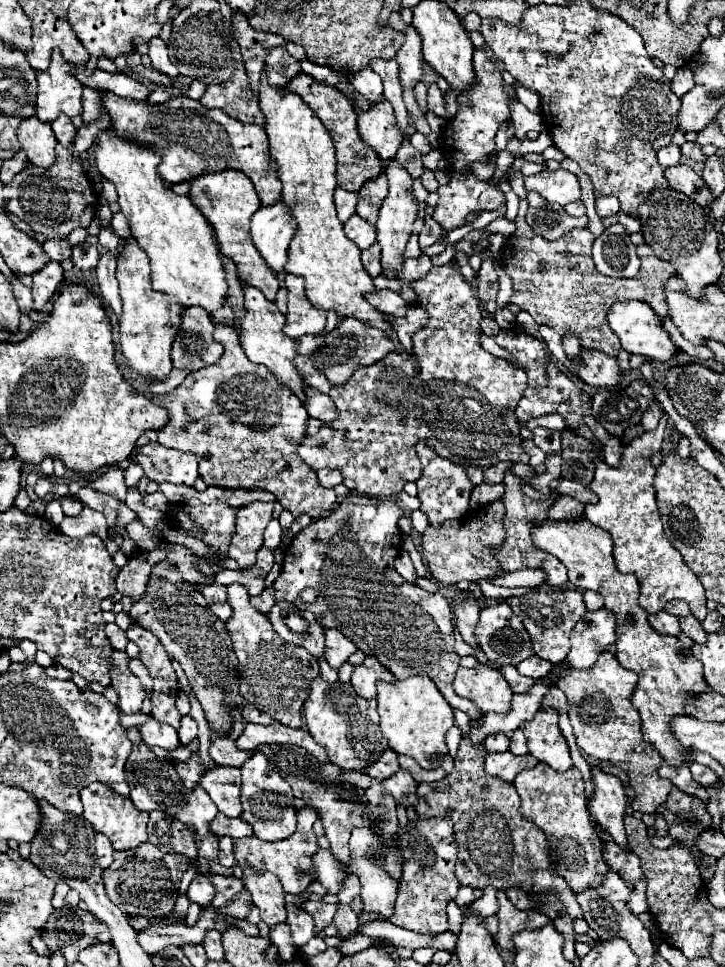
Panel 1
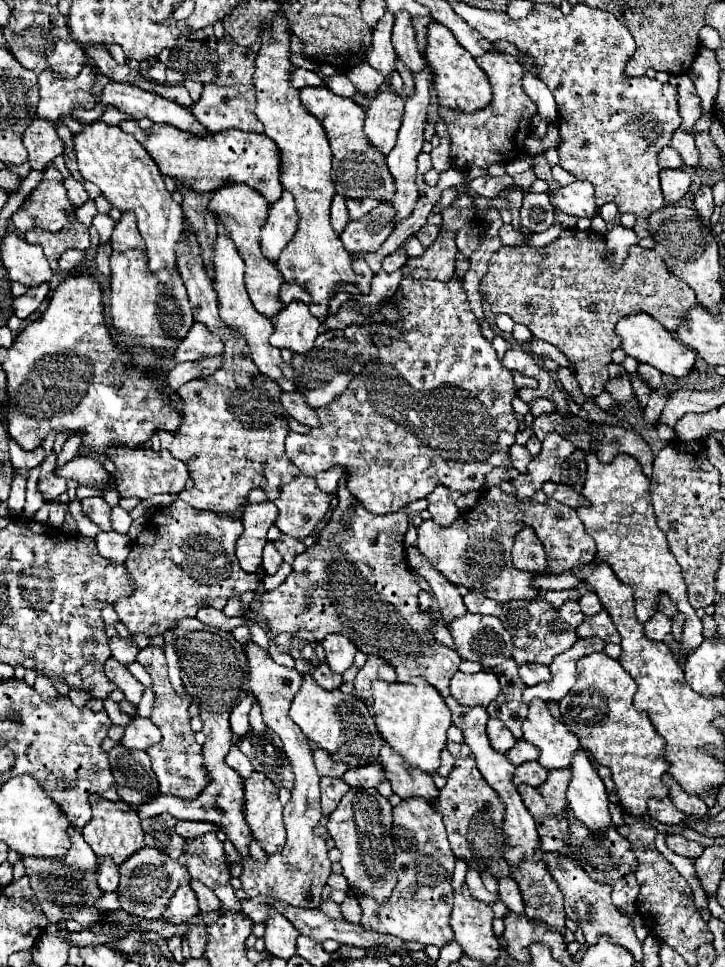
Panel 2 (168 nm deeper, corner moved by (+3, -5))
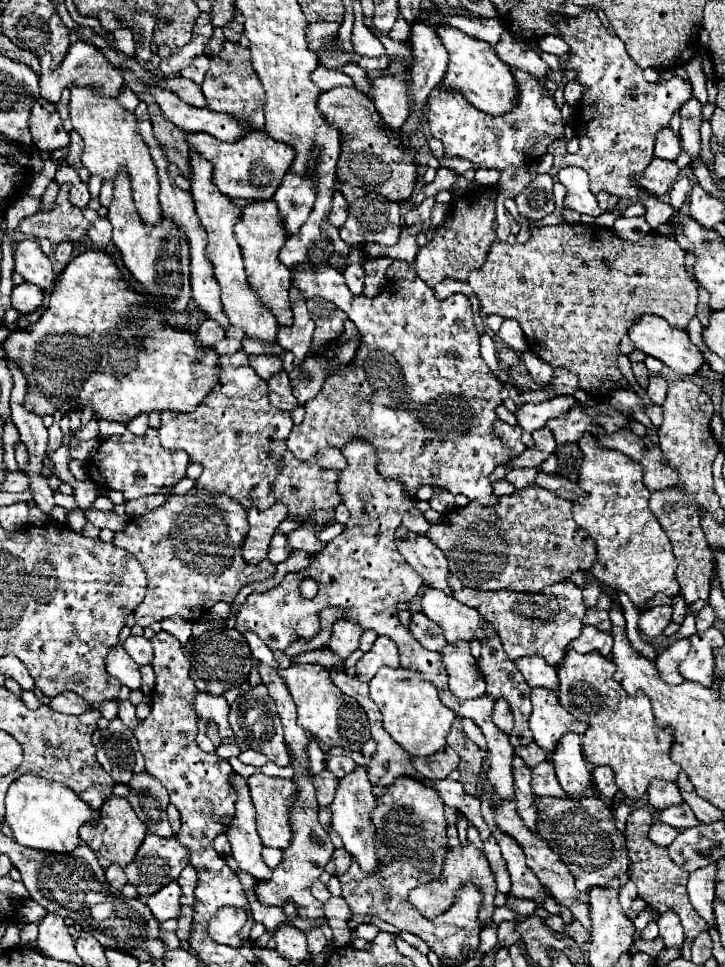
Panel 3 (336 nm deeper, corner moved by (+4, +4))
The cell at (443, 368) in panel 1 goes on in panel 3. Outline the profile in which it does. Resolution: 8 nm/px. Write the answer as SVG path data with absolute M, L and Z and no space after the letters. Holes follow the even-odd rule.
M314 255L314 259L298 267L292 283L306 299L322 297L336 303L336 307L354 321L358 331L362 329L366 335L362 335L354 367L330 375L320 393L304 405L304 421L290 431L286 439L288 449L300 461L308 461L320 449L342 449L350 441L362 439L376 449L378 473L386 479L398 479L410 499L422 485L438 485L454 495L462 493L470 499L478 499L482 505L494 505L496 495L492 493L488 477L498 465L512 459L510 451L504 449L500 437L494 433L494 423L498 421L496 407L502 405L500 391L504 385L480 357L480 337L474 327L470 299L462 293L454 293L440 301L434 289L420 277L414 281L392 281L372 299L364 294L352 295L344 275L328 265L326 255ZM314 265L318 269L316 273L310 271Z

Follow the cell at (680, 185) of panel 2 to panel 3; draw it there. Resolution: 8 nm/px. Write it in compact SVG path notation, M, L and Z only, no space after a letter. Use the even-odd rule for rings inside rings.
M652 159L652 163L648 165L648 169L642 173L640 185L646 187L650 193L654 195L666 195L670 193L672 185L678 179L678 165L674 161L662 161L662 159Z

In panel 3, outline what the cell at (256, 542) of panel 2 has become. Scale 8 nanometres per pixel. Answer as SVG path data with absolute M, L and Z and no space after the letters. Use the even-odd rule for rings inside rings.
M274 503L266 511L252 507L248 511L248 523L250 531L242 543L242 557L246 563L260 563L268 555L268 545L270 539L276 531L276 527L286 519L286 505L284 503Z

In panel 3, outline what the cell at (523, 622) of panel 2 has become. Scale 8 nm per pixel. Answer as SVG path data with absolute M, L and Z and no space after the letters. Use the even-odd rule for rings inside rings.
M572 581L554 583L540 593L516 593L516 591L480 591L480 589L460 589L454 591L454 597L468 607L478 609L490 623L494 623L498 637L506 649L508 659L520 659L524 655L540 655L550 665L560 663L564 651L572 639L582 631L584 603L582 591Z

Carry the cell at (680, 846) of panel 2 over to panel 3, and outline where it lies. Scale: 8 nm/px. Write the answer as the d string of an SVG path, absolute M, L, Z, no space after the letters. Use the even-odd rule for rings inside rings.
M658 821L658 823L654 823L654 825L650 827L650 839L652 839L654 843L666 845L666 847L676 839L676 835L678 835L678 829L674 829L674 827L670 827L670 825L662 823L662 821Z

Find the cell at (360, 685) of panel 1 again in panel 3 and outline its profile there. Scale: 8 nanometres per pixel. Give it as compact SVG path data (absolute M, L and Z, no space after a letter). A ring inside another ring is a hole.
M378 637L368 653L362 655L362 659L356 663L356 677L364 683L368 683L380 667L392 667L398 669L398 647L388 637Z

